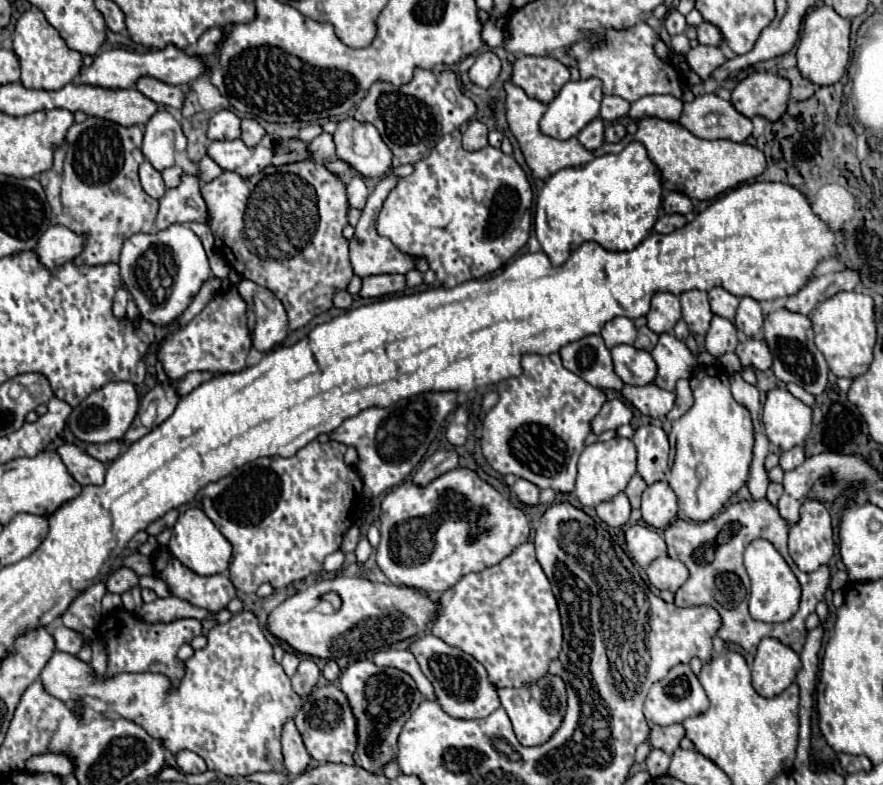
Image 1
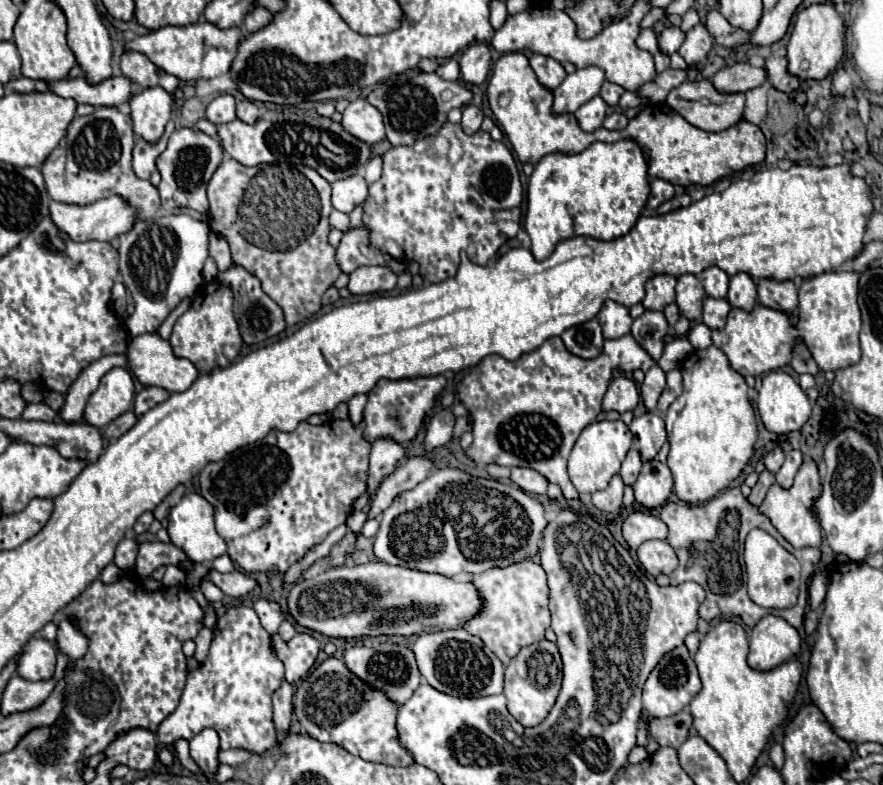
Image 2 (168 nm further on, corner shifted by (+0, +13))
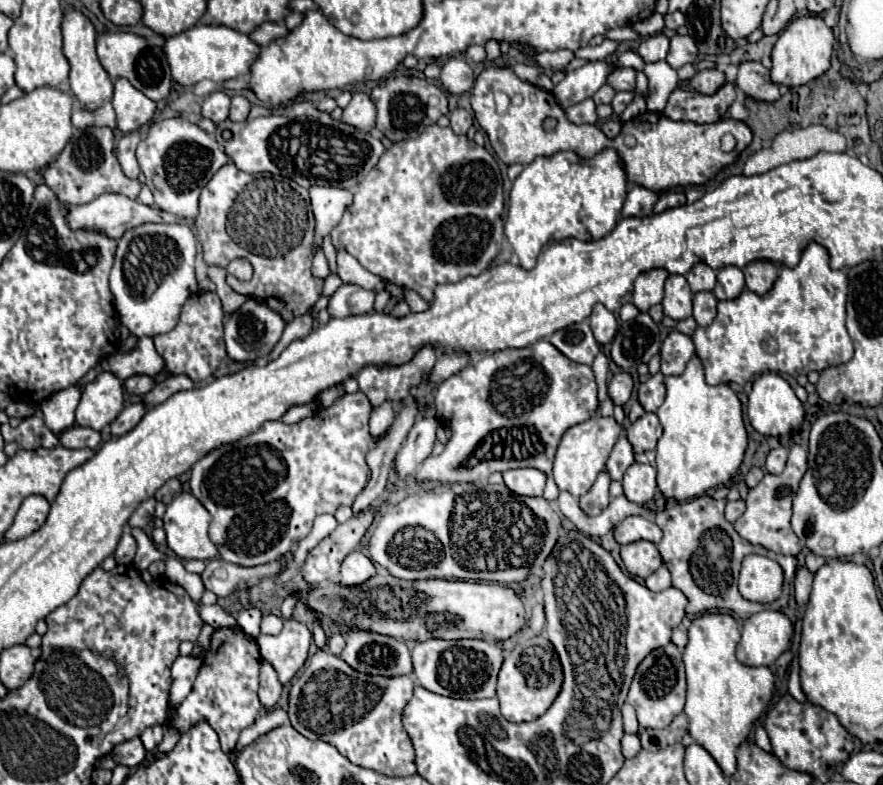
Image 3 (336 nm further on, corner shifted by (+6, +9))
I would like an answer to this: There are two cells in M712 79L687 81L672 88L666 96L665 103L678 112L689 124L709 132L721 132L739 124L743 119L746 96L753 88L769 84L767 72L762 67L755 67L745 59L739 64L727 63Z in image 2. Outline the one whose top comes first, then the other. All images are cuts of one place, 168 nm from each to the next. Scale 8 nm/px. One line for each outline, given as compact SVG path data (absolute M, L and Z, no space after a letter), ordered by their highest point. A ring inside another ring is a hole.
M745 59L733 66L727 63L716 73L711 82L721 93L747 93L753 88L769 84L765 69L752 66Z
M703 79L698 82L686 80L680 86L672 88L665 103L692 126L709 132L721 132L744 120L745 101L745 93L721 93L715 89L711 79Z

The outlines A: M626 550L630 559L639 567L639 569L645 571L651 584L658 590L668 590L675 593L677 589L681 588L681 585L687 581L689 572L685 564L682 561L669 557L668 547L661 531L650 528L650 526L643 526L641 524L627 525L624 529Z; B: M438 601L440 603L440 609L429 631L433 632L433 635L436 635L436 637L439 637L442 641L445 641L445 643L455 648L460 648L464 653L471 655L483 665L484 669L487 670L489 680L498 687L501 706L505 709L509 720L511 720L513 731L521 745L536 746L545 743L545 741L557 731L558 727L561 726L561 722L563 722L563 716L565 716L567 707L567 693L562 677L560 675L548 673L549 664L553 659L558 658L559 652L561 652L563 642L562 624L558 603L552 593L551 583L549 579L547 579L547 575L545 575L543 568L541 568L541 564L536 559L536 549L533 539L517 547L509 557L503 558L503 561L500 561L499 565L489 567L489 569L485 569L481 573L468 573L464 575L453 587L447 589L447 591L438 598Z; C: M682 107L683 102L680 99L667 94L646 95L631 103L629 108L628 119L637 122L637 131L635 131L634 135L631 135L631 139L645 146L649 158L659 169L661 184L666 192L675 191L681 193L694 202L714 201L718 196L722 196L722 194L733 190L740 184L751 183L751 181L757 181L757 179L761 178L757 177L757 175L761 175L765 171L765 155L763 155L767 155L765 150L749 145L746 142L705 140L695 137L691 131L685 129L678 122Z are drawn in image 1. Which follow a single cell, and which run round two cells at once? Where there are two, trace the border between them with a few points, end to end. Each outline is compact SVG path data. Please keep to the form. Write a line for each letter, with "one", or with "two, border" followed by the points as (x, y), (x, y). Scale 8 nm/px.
A: two, border (667, 554), (657, 556), (641, 569)
B: two, border (547, 673), (535, 681), (525, 683), (517, 688), (498, 688)
C: two, border (637, 122), (641, 118), (648, 116), (662, 117), (677, 122)

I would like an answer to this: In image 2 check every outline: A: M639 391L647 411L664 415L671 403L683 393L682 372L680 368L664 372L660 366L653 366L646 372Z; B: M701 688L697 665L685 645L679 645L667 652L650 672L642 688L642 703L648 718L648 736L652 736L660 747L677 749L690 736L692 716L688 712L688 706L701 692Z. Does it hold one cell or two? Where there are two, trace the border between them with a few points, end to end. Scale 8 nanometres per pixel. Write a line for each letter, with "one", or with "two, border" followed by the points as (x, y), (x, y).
A: two, border (666, 372), (666, 386), (657, 400), (657, 411)
B: two, border (687, 709), (681, 709), (666, 717), (650, 716), (648, 718)

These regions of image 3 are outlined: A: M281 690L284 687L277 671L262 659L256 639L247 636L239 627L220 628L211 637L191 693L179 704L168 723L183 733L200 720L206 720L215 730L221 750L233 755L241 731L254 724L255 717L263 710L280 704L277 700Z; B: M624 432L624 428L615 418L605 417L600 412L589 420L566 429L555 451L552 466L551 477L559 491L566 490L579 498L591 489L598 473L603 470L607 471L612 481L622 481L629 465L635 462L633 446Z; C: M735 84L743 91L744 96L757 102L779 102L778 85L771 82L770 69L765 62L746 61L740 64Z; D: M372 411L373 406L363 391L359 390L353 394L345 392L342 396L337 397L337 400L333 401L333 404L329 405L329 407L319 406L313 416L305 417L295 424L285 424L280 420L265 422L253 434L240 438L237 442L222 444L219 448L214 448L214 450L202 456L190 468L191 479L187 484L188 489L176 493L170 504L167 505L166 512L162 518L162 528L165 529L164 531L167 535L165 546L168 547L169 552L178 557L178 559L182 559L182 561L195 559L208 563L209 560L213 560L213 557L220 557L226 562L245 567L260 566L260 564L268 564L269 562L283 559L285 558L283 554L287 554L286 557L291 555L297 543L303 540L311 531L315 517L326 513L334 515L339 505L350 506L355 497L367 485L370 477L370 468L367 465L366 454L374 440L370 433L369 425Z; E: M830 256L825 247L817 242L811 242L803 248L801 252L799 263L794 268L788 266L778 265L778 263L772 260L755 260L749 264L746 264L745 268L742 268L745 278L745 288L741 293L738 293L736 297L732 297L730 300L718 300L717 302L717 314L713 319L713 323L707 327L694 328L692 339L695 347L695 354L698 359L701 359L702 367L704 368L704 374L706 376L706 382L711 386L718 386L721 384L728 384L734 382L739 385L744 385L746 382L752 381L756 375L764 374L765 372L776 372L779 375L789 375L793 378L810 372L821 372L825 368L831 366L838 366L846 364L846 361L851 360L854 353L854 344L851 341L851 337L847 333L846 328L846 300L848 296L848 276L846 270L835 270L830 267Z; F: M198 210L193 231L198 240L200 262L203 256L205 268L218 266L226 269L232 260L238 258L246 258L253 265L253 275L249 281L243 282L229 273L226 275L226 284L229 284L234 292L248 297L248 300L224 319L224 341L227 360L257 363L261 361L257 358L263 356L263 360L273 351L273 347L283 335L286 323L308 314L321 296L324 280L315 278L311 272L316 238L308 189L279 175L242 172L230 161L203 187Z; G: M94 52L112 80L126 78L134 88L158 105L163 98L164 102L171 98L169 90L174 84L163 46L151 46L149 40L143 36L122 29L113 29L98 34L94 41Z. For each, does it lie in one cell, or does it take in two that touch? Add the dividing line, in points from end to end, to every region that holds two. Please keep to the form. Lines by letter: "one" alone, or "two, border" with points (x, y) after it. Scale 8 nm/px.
A: two, border (262, 659), (259, 664), (257, 697), (263, 709)
B: two, border (623, 434), (614, 442), (610, 449), (604, 464), (606, 469)
C: one
D: two, border (188, 488), (211, 516), (207, 534), (210, 541), (216, 547), (218, 556)
E: two, border (780, 265), (777, 269), (776, 277), (766, 292), (760, 293), (745, 287)
F: two, border (248, 298), (254, 297), (266, 303), (282, 317), (285, 323)
G: one

